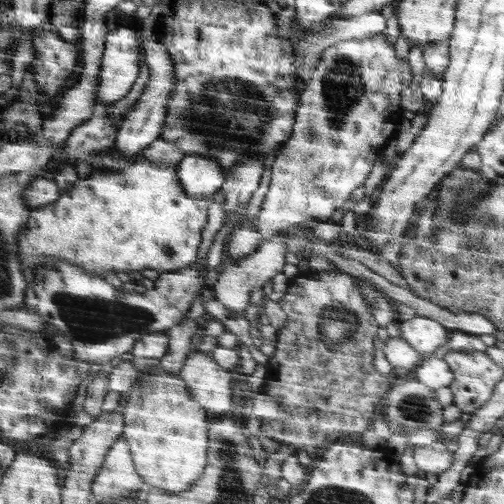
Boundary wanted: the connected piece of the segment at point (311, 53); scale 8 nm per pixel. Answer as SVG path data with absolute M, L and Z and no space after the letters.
M379 11L367 12L349 17L336 17L315 33L306 35L296 48L295 74L298 75L298 89L310 81L312 71L327 48L345 40L370 38L386 29L386 18Z

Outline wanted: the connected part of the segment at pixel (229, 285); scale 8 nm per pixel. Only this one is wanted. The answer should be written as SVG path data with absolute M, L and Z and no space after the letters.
M276 235L262 242L253 254L241 258L238 263L226 266L218 280L212 284L211 295L220 299L232 312L244 312L249 306L250 293L263 288L266 282L272 281L276 274L282 272L288 257L286 250L288 238Z

